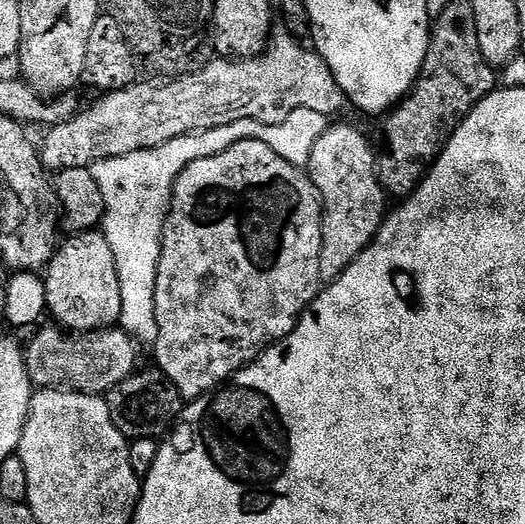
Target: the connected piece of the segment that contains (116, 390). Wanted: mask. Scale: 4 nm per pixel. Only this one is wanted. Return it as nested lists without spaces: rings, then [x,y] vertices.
[[[157,369],[142,370],[135,370],[133,375],[120,381],[104,395],[108,413],[112,413],[116,429],[120,429],[120,433],[125,435],[127,440],[165,436],[173,428],[184,406],[182,394],[178,392],[176,385],[172,385],[172,381],[168,381],[164,372]]]

